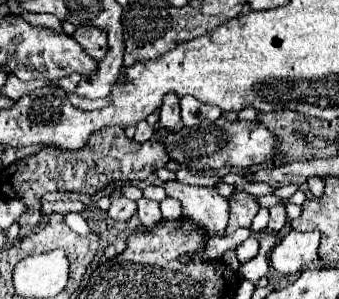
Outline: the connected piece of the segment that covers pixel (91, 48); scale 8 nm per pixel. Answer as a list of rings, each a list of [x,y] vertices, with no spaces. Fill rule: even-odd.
[[[80,26],[80,28],[76,28],[76,32],[72,34],[72,38],[94,60],[102,60],[102,56],[106,54],[106,32],[102,32],[100,28]]]

